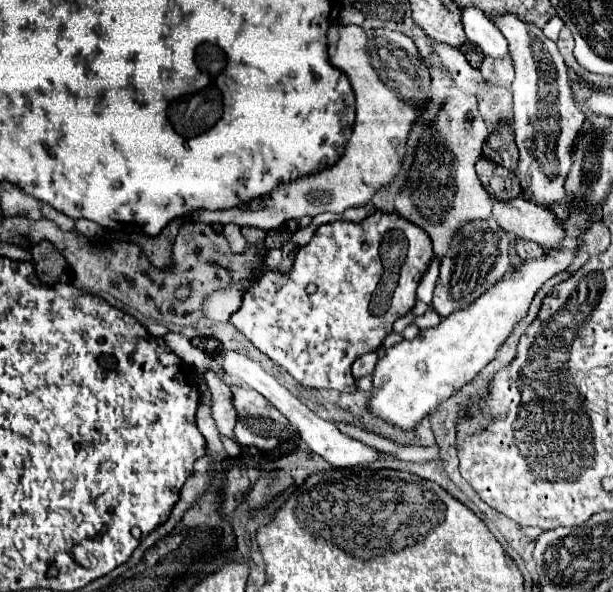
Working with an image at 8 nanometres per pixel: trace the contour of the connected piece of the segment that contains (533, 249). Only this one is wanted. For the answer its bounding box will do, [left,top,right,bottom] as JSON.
[513,238,545,260]

